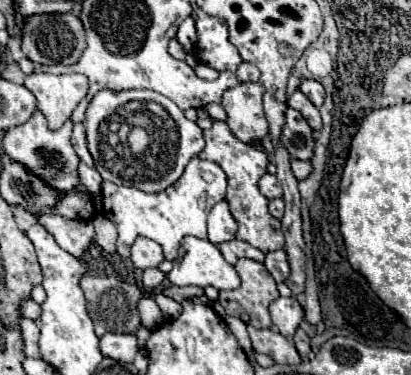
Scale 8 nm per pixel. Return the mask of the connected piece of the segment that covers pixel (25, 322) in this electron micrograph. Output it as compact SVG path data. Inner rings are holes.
M22 319L20 327L22 327L22 337L24 337L26 357L42 359L42 355L38 355L38 325L32 319Z

